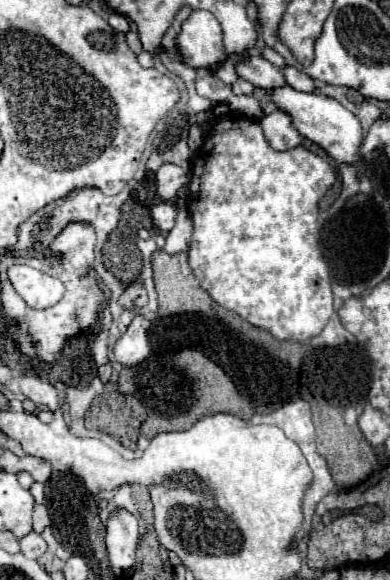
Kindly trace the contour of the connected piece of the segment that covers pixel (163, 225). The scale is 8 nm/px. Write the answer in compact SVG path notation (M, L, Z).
M154 206L152 208L152 220L154 226L162 232L168 234L174 228L174 216L176 216L176 208L174 206Z

